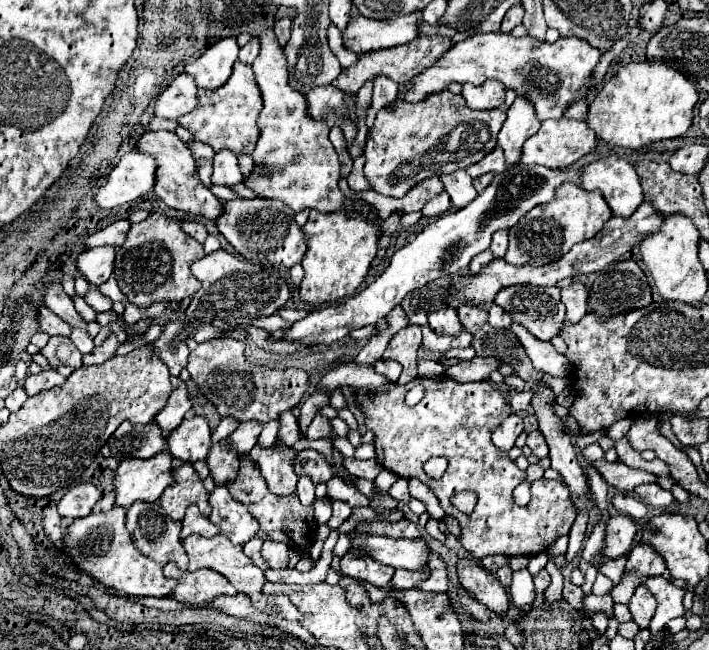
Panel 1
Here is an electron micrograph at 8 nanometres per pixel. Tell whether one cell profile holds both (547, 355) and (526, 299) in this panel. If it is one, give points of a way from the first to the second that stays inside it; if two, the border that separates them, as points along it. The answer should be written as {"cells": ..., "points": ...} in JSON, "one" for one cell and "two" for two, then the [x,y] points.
{"cells":"two","points":[[512,322],[518,322],[520,325],[524,326],[524,329],[529,329],[529,332],[533,334],[533,336],[536,336],[540,341],[551,341]]}

